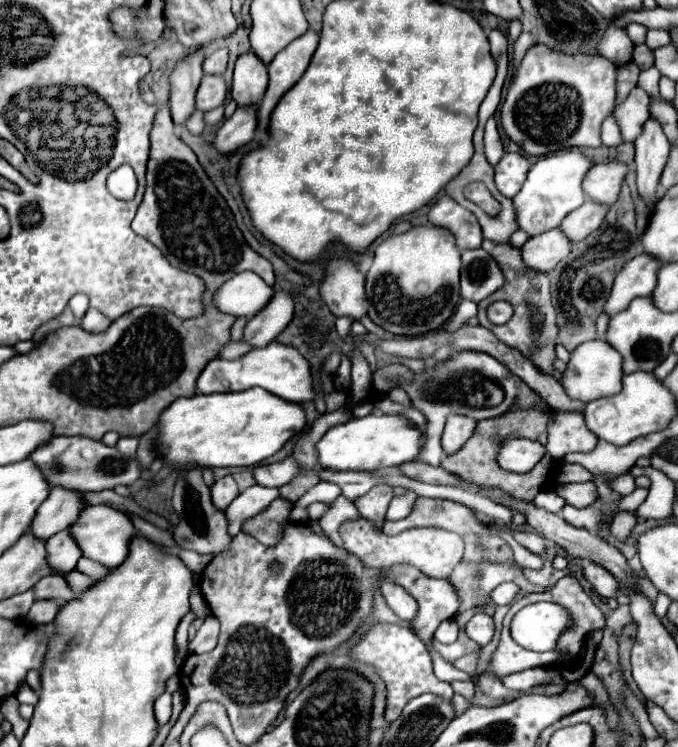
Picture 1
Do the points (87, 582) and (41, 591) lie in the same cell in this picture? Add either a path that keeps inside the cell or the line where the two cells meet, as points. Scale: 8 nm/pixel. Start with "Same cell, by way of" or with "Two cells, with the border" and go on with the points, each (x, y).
Two cells, with the border (63, 574), (63, 576), (67, 578), (68, 583), (71, 585), (73, 592), (75, 592), (77, 595)

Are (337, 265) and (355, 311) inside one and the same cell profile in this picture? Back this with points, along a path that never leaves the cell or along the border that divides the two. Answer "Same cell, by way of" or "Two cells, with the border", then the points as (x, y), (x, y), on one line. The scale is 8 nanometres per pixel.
Same cell, by way of (351, 288)

